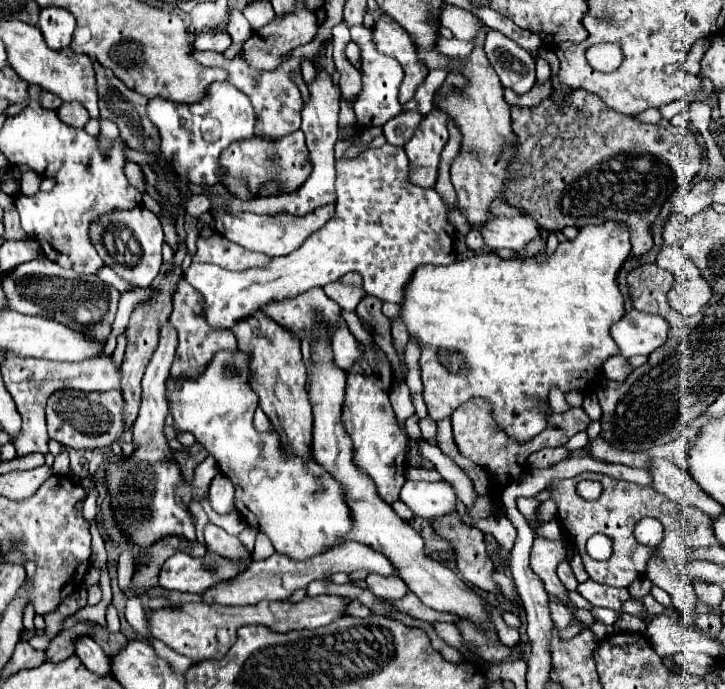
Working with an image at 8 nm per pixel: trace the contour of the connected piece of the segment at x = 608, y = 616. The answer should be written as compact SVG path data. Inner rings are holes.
M592 608L592 614L594 614L594 618L598 622L608 624L608 626L612 626L616 622L616 618L618 618L618 614L614 614L614 610L606 610L606 608Z

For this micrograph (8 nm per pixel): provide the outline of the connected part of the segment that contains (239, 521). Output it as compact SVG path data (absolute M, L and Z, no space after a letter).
M206 498L206 504L204 504L204 510L206 510L210 522L216 526L220 526L220 528L224 528L228 534L238 536L238 534L246 528L246 520L242 518L242 514L238 514L238 512L234 510L232 514L218 516L214 510L210 510L210 506L208 506L208 498Z

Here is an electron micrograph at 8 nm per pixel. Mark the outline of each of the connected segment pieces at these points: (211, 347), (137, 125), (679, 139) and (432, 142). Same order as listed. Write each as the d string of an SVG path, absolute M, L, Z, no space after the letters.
M180 278L174 294L172 294L172 314L170 314L170 322L172 326L178 330L178 348L176 348L176 356L174 356L174 364L170 368L170 378L198 378L200 374L204 374L206 366L212 362L214 354L218 350L230 350L230 352L238 352L238 344L236 338L232 334L232 330L220 330L220 328L212 328L206 320L206 312L204 312L204 298L202 294L198 294L198 290L194 290L192 286L188 286L188 282L184 278Z
M96 60L94 62L94 72L96 72L96 90L100 98L100 114L102 118L114 120L120 128L120 136L130 142L130 146L146 152L158 154L158 130L154 130L154 124L146 118L146 102L148 98L130 90L122 80L118 80L108 68L100 66Z
M568 90L558 102L554 92L532 108L512 106L514 132L518 134L518 166L514 178L520 178L506 190L506 202L526 210L542 228L560 232L564 226L584 228L604 220L628 222L632 232L632 254L642 256L652 248L648 226L658 216L666 198L678 188L676 176L694 176L702 168L702 146L694 132L684 128L662 128L646 124L634 116L608 108L598 94L588 90Z
M434 108L418 126L412 140L404 144L410 158L410 178L418 186L434 186L438 178L440 152L448 140L446 114Z

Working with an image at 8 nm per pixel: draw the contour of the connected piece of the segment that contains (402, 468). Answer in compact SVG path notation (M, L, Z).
M364 348L362 360L347 371L347 383L342 404L342 426L354 444L354 464L366 472L378 490L378 496L392 504L398 500L400 488L406 482L406 432L398 426L388 400L392 386L392 368L382 354Z

